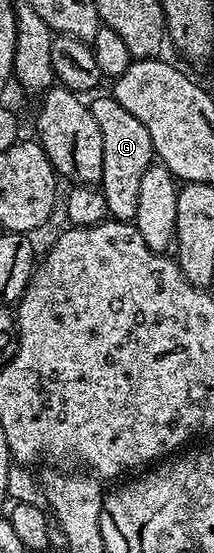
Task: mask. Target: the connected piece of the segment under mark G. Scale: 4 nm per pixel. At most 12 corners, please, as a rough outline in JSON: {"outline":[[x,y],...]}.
{"outline":[[112,95],[92,101],[103,134],[99,187],[114,220],[136,221],[155,160],[147,126]]}

